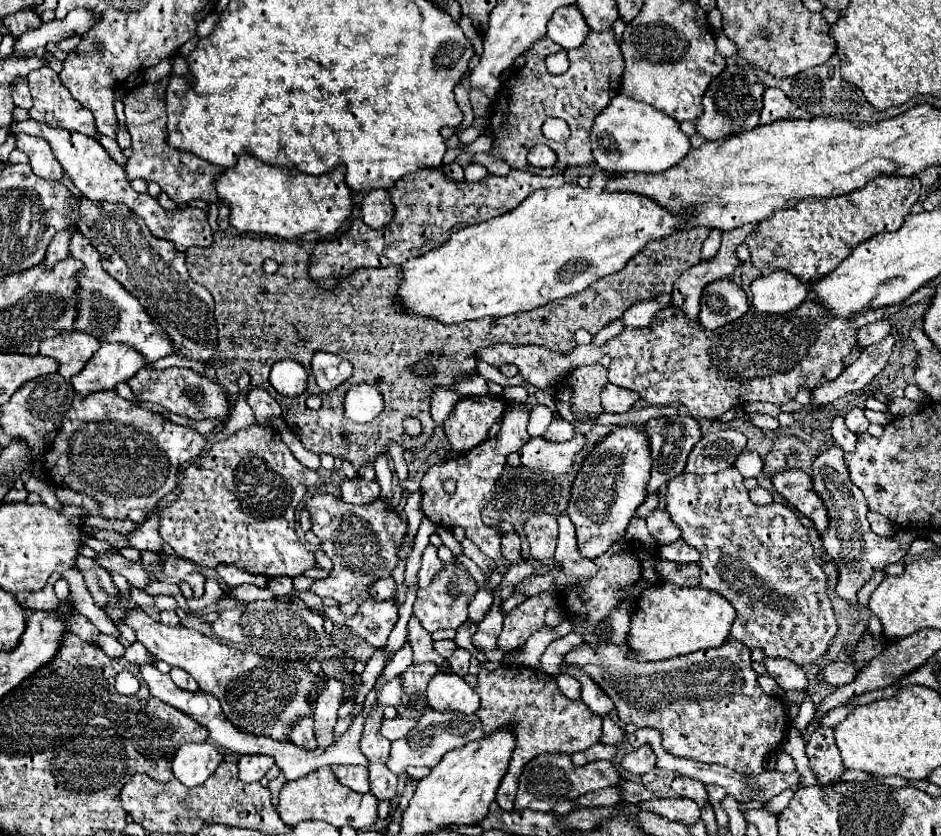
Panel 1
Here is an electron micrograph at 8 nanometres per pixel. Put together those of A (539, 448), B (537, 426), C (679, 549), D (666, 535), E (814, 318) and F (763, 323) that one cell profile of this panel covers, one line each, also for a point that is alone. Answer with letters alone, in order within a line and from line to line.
A
B
C
D
E F

